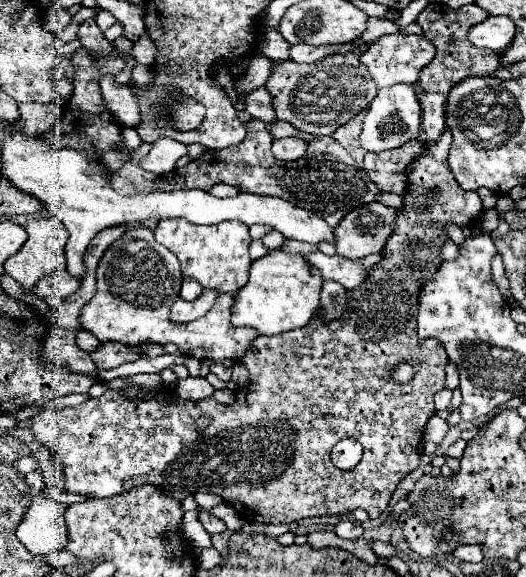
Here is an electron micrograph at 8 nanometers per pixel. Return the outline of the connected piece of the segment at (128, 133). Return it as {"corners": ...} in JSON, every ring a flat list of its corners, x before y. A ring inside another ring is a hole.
{"corners":[[126,127,122,132,122,144,128,148,130,151,136,150,140,144,142,144,142,140,139,137,138,133,136,133,136,129,132,127]]}

